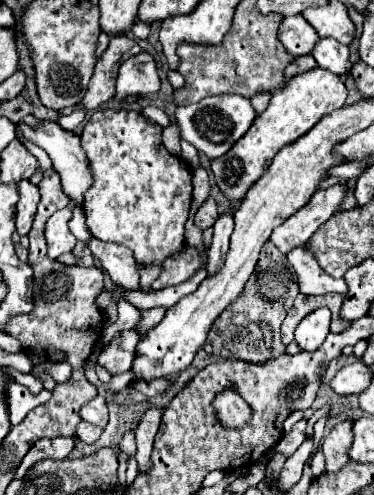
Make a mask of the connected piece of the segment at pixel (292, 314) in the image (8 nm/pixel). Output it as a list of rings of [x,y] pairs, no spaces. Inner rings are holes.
[[[304,294],[296,296],[296,300],[294,300],[290,312],[286,314],[284,324],[282,324],[282,344],[284,346],[288,346],[294,340],[294,330],[306,314],[310,314],[316,308],[327,307],[326,298],[328,296],[304,296]]]

